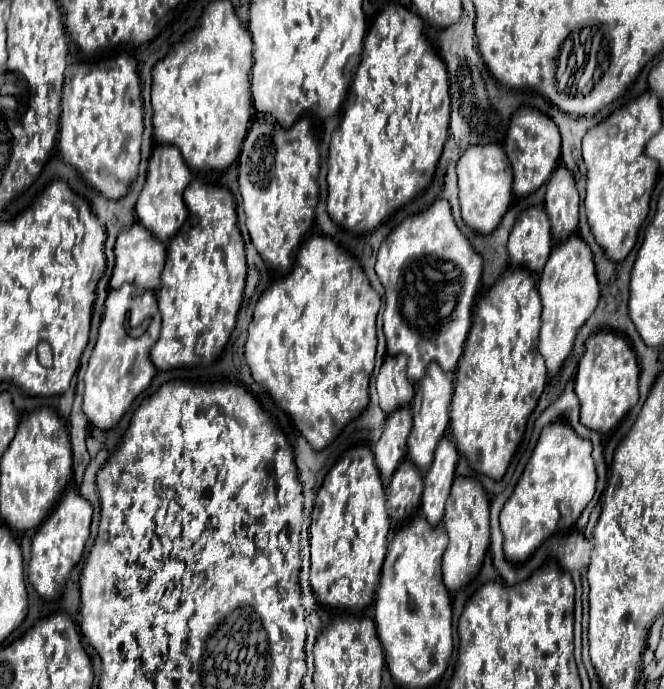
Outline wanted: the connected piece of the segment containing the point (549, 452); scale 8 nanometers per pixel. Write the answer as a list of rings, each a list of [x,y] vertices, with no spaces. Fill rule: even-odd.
[[[552,421],[540,431],[534,453],[500,513],[504,555],[508,561],[526,561],[526,557],[530,557],[548,535],[576,523],[582,509],[590,503],[598,483],[590,453],[592,443],[578,437],[566,421]]]

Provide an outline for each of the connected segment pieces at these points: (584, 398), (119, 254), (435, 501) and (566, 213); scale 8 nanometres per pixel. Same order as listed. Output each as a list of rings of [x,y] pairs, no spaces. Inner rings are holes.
[[[612,331],[592,333],[586,339],[584,347],[586,351],[578,363],[578,371],[574,377],[574,391],[580,399],[580,421],[588,429],[608,433],[638,401],[638,359],[630,343],[622,335]]]
[[[134,223],[126,231],[122,231],[116,239],[114,255],[116,255],[116,265],[114,265],[114,273],[110,279],[110,287],[118,289],[124,283],[136,285],[140,291],[160,287],[160,273],[166,263],[166,245],[160,243],[146,227],[142,227],[140,223]]]
[[[444,435],[436,447],[434,461],[424,473],[424,493],[422,493],[422,513],[428,523],[442,523],[444,505],[454,481],[458,451],[450,435]]]
[[[558,165],[552,171],[552,177],[546,189],[544,207],[552,223],[554,239],[562,241],[568,235],[576,233],[578,229],[578,191],[576,191],[576,181],[574,181],[572,171],[568,171],[564,165]]]

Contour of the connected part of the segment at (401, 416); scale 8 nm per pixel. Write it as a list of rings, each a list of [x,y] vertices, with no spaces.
[[[400,407],[386,417],[384,431],[380,441],[374,445],[376,467],[384,479],[392,477],[392,471],[400,465],[400,459],[406,457],[406,439],[412,429],[410,407]]]

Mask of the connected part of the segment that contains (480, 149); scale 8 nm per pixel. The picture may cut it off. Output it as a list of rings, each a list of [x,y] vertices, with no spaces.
[[[498,143],[468,147],[456,165],[456,175],[464,223],[478,233],[492,233],[502,221],[512,197],[512,165],[504,147]]]

